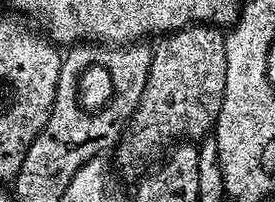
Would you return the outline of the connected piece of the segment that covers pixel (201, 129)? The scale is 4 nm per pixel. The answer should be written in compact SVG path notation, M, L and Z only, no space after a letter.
M194 23L190 27L181 27L179 31L167 32L157 42L161 43L152 47L150 77L146 77L146 89L142 89L142 99L138 101L132 120L128 122L118 144L118 151L126 158L144 159L147 155L156 154L159 156L165 149L171 148L174 141L200 141L215 128L218 113L222 109L222 97L226 93L224 37L225 32L215 25Z

